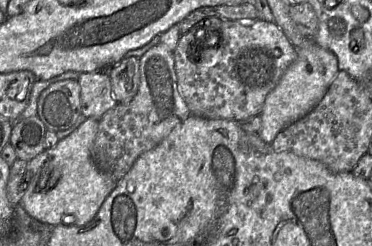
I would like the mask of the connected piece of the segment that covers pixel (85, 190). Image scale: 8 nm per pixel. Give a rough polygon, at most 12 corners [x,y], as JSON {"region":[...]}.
{"region":[[88,118],[27,163],[20,204],[84,226],[117,181],[91,157]]}

